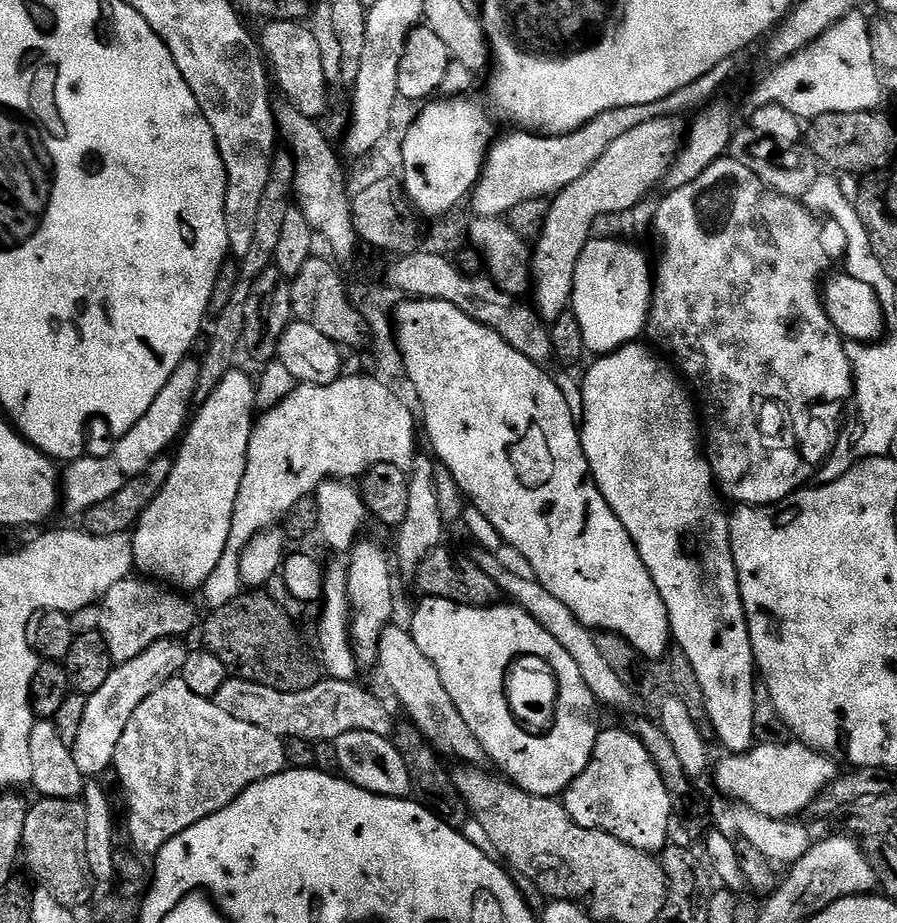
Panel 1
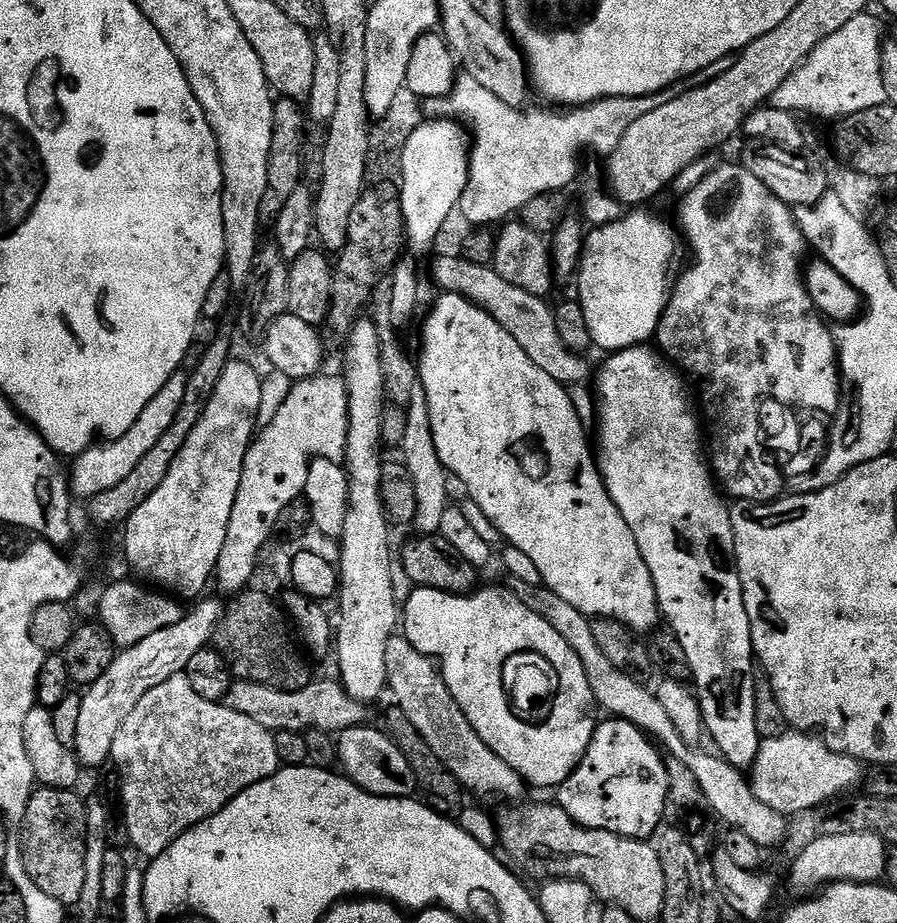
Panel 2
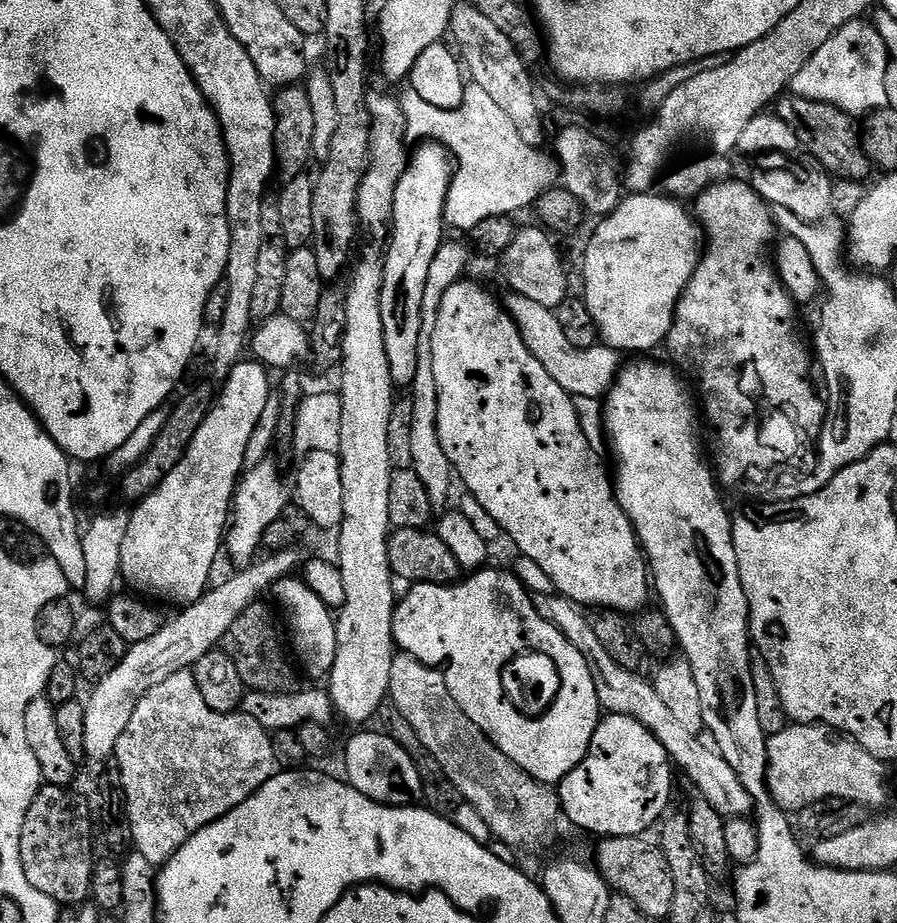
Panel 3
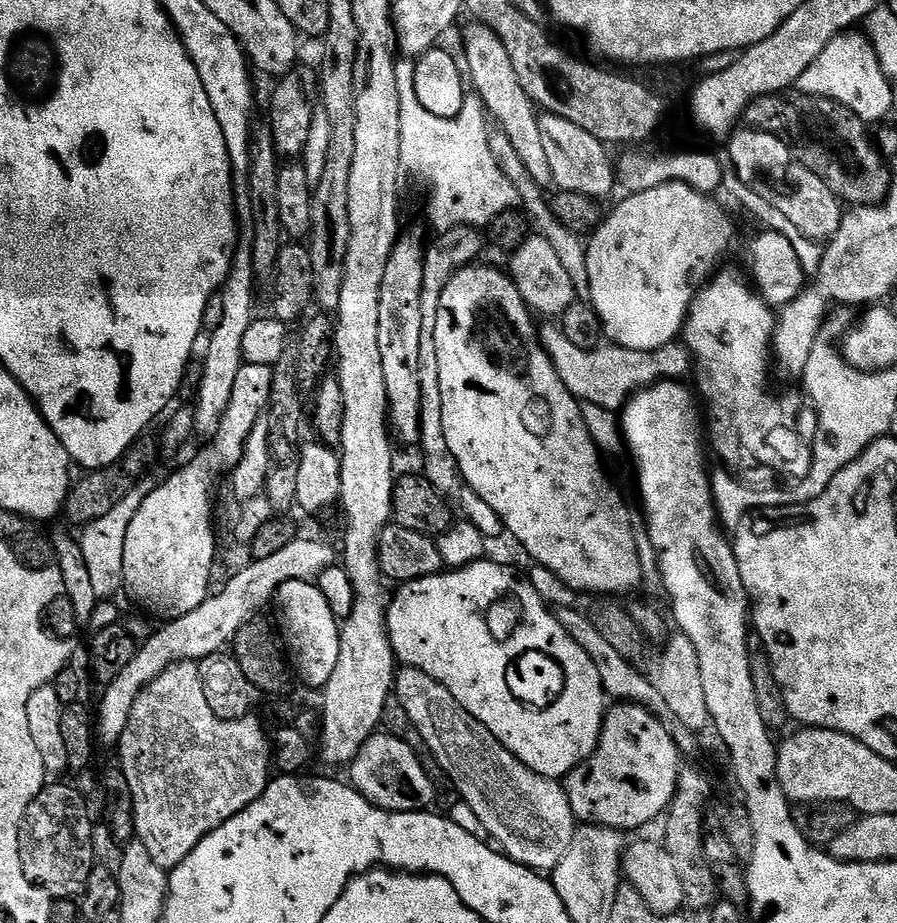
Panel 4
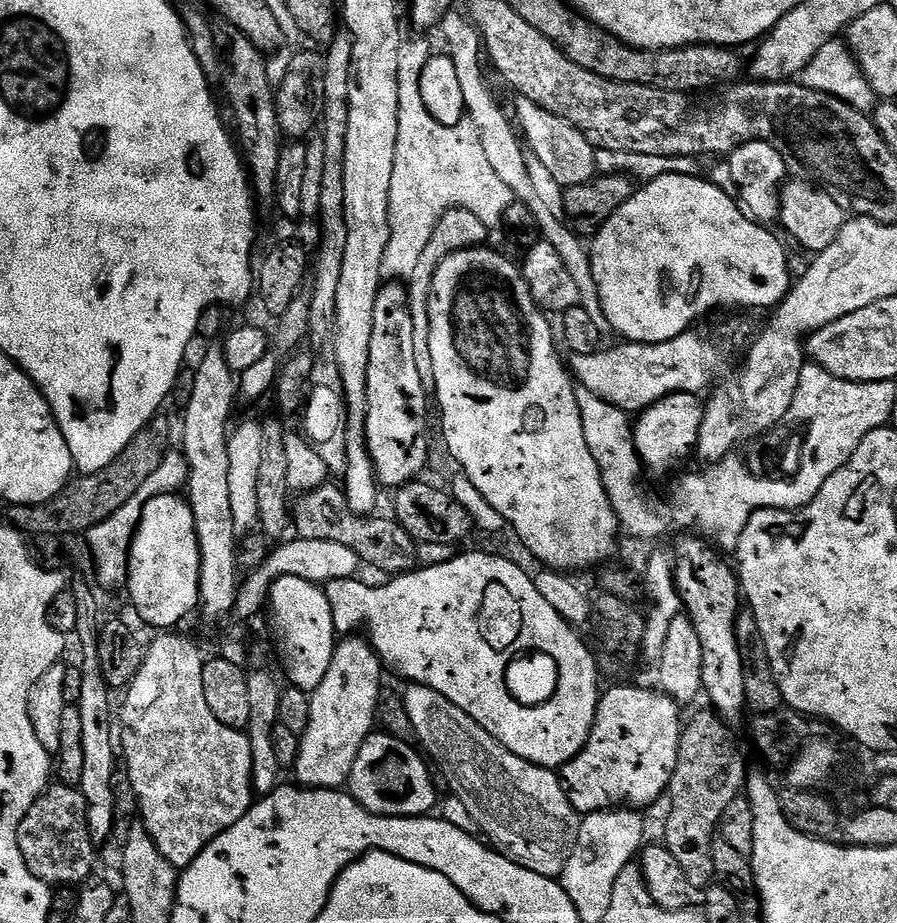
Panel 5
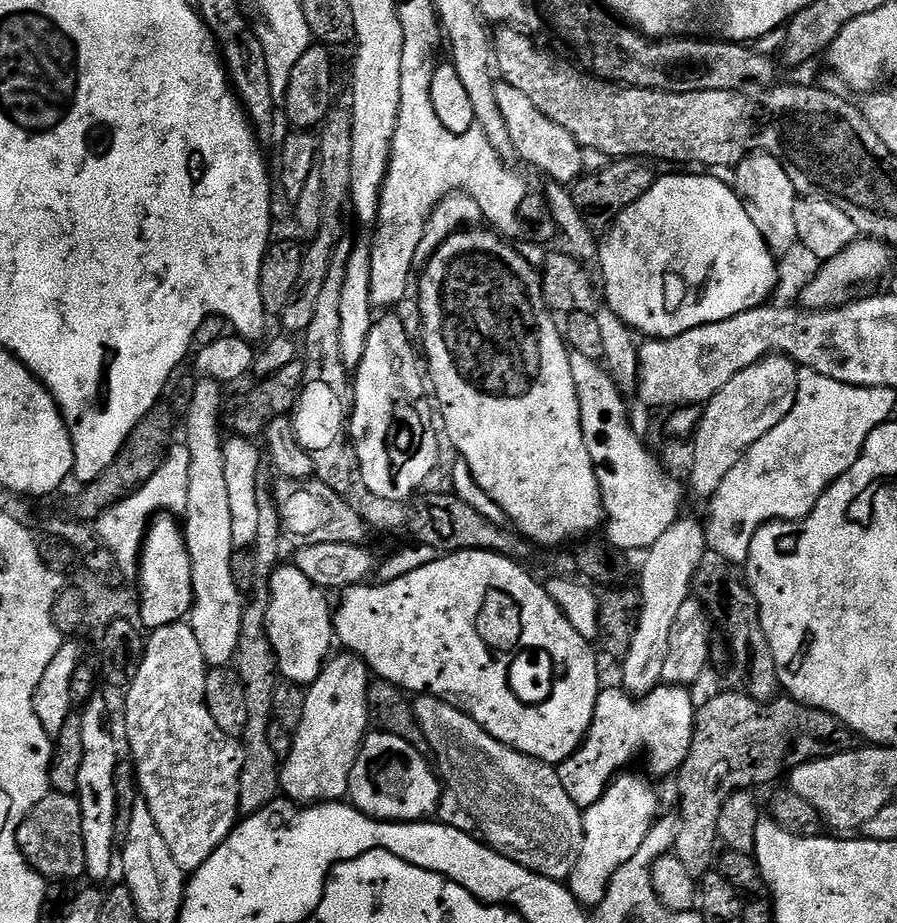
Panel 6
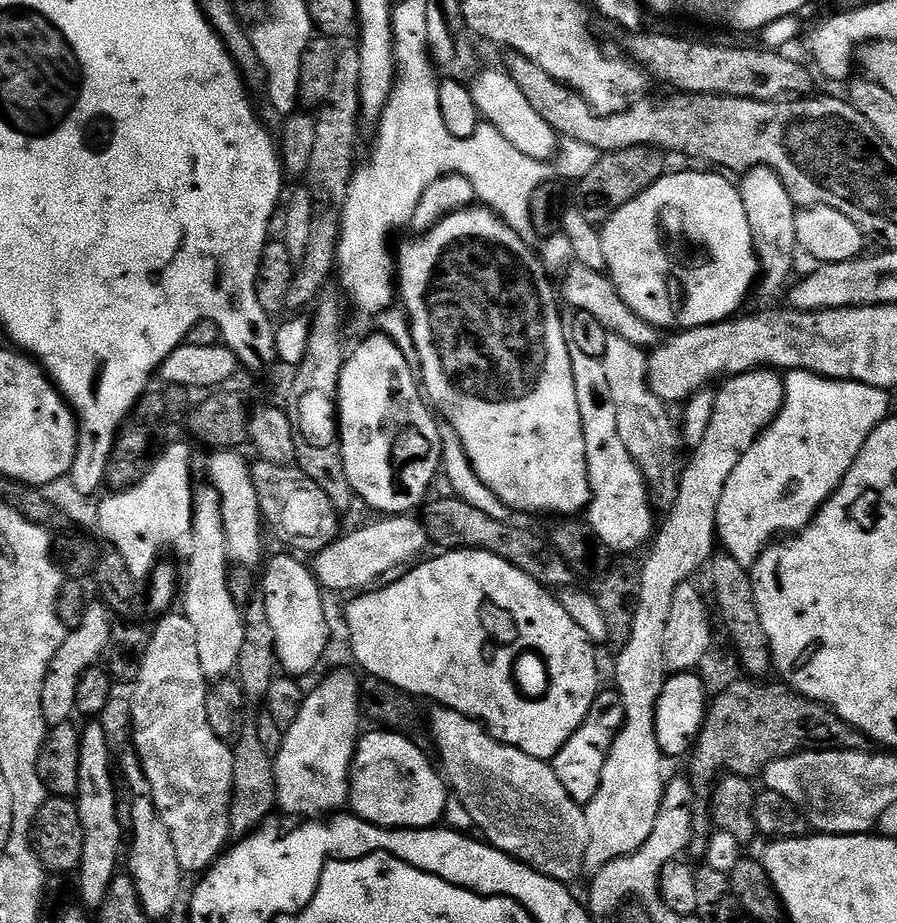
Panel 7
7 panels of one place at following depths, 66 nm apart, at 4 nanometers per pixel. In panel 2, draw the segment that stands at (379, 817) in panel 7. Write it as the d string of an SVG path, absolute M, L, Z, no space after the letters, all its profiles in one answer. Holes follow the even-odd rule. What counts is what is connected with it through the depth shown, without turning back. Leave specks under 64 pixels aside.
M368 727L348 728L339 733L338 764L343 775L375 796L389 796L399 800L411 797L417 791L414 770L384 730Z

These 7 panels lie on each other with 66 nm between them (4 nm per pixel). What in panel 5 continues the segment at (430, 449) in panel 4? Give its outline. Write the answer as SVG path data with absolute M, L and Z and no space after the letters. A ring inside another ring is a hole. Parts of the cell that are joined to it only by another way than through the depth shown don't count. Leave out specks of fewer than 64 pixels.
M454 208L451 212L442 214L438 226L434 226L434 234L430 234L430 242L426 242L426 250L417 258L411 269L412 284L410 283L410 303L414 318L414 362L418 362L418 374L422 378L422 386L430 394L435 393L434 361L430 356L430 294L432 293L432 279L450 254L463 248L479 248L489 243L490 229L478 218L478 214L470 214L465 208Z

